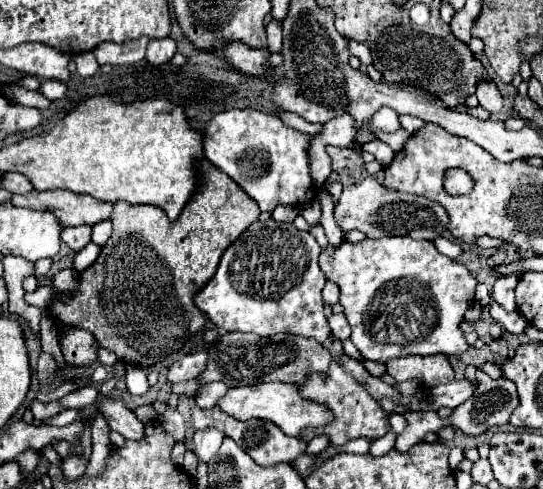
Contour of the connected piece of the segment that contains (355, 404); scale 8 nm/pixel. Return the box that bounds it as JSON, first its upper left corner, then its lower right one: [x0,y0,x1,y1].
[300,359,388,445]

